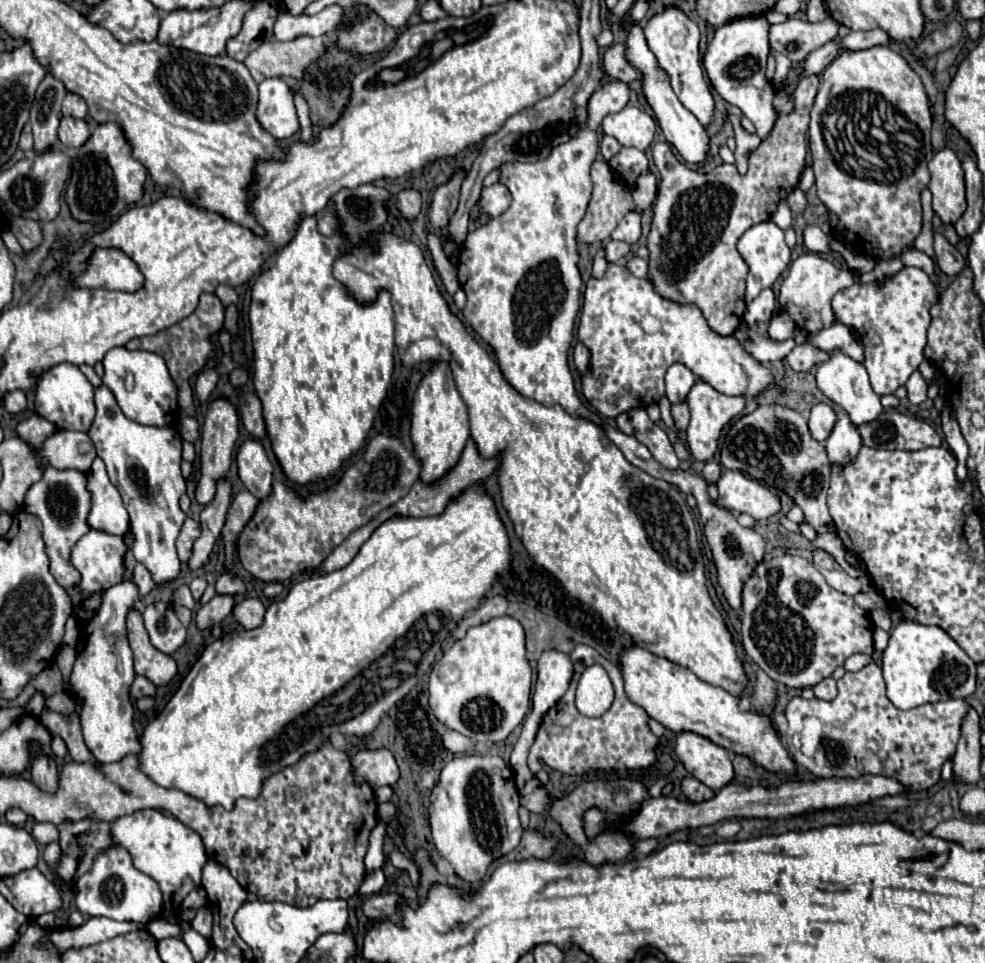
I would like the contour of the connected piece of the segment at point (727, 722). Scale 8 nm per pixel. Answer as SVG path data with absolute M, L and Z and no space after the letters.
M638 646L624 648L624 652L620 654L620 666L626 696L634 704L644 708L648 716L658 720L662 726L670 728L672 732L686 730L706 736L714 744L724 746L730 752L750 756L756 764L764 766L770 772L780 772L786 776L794 774L794 762L790 760L780 734L770 726L770 720L762 714L742 712L738 708L738 698L728 694L724 688L706 684L688 668Z

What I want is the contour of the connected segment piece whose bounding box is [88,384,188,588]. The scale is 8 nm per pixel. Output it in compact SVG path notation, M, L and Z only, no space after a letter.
M102 384L94 396L96 418L88 430L90 440L96 446L98 456L104 460L112 484L124 498L130 514L130 532L134 536L132 554L144 564L156 586L162 588L176 580L182 564L176 552L176 538L184 520L188 518L180 506L180 494L186 492L186 480L180 478L182 462L182 438L174 424L166 426L142 426L124 416L116 404L114 394Z

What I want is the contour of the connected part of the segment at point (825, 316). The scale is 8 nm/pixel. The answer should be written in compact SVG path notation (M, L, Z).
M802 254L792 262L788 276L784 278L784 282L780 286L778 302L790 314L790 318L796 322L800 332L806 338L810 338L810 336L818 334L820 330L830 328L836 322L836 316L830 306L832 296L840 288L848 288L848 284L852 284L852 282L854 282L854 274L848 268L844 270L840 266L834 266L830 260L826 260L818 254Z

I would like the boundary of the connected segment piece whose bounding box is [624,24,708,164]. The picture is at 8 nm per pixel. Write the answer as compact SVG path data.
M632 24L628 28L624 56L642 74L642 92L644 92L650 108L654 110L656 118L658 118L658 124L660 124L660 128L662 128L662 132L666 136L666 142L672 144L686 162L690 162L690 164L702 162L706 158L706 152L708 152L708 134L706 134L704 126L698 122L698 118L690 110L686 110L682 106L682 102L678 100L678 96L674 94L674 90L670 86L670 80L668 80L668 74L660 68L656 56L648 48L648 44L644 40L644 32L642 32L642 28L638 24Z

